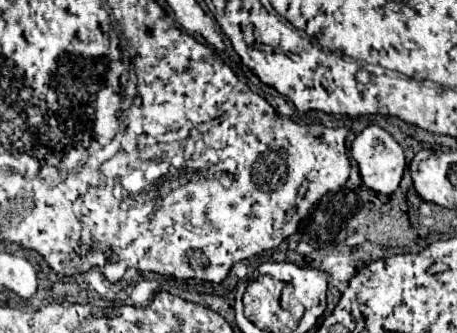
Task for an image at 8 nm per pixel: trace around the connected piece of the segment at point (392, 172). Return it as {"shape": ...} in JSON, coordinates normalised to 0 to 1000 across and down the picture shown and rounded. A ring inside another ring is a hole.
{"shape":[[[803,378],[772,420],[768,468],[777,474],[777,486],[786,498],[790,541],[803,565],[812,565],[829,583],[856,583],[869,571],[877,529],[882,529],[882,511],[886,511],[886,462],[882,462],[882,444],[860,420],[860,408],[851,396],[842,396],[829,378]]]}

